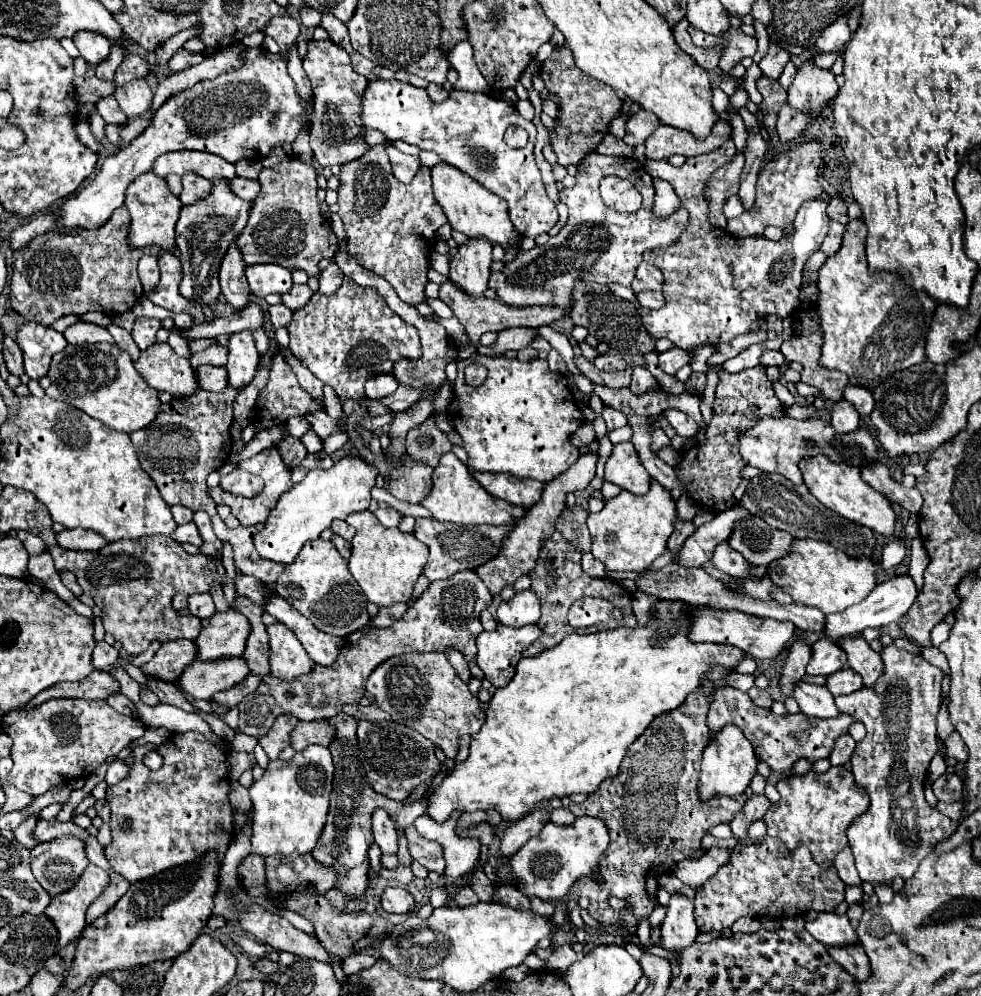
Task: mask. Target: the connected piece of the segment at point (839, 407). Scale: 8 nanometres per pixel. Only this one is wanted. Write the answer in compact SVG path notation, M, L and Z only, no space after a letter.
M838 400L832 408L832 418L830 418L832 428L838 434L846 434L846 432L854 432L860 424L860 416L856 412L856 408L852 408L846 400Z

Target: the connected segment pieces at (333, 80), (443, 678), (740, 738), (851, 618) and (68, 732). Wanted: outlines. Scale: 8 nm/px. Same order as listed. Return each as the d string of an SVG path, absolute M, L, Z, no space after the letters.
M310 40L302 64L314 90L314 116L310 128L314 158L320 166L342 166L356 160L368 150L368 144L362 140L364 130L360 128L360 98L366 88L366 78L352 70L348 52L332 40Z
M410 652L392 656L390 660L378 664L378 668L370 674L366 690L392 720L418 730L422 736L438 744L448 758L456 756L458 738L462 734L476 734L486 720L480 700L470 694L468 684L460 680L458 672L454 672L442 652Z
M734 724L724 726L720 732L712 736L712 740L708 742L702 754L702 774L700 774L700 784L698 784L700 798L710 800L716 794L726 794L726 796L742 794L746 786L750 784L752 776L756 774L756 764L758 764L758 758L754 754L754 748L746 740L742 730Z
M904 574L904 576L894 576L882 584L878 584L866 600L862 600L860 604L854 604L850 608L846 608L844 612L840 614L828 614L824 618L824 628L822 628L822 634L826 638L844 638L844 636L852 636L852 634L858 634L866 628L878 628L878 626L884 626L884 624L892 624L892 622L898 622L906 612L908 608L914 604L918 592L916 592L916 584L914 580Z
M48 700L34 710L6 712L2 730L14 740L10 754L14 768L8 780L32 796L44 794L58 784L90 776L106 758L144 736L140 718L124 716L104 700Z

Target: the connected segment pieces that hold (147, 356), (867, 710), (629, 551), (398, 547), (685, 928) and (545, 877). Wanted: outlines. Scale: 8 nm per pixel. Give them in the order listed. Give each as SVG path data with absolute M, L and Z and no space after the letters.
M152 344L140 352L140 358L134 360L134 368L146 378L150 388L166 390L174 398L190 396L198 390L194 384L194 374L188 358L178 356L168 344Z
M894 644L882 646L880 656L884 662L884 672L876 680L874 688L860 688L854 694L836 698L836 706L840 712L852 716L854 720L866 726L866 736L856 744L850 762L852 762L852 774L856 776L858 784L864 786L866 792L870 794L870 806L862 816L858 816L858 820L850 824L848 842L854 852L860 880L870 882L872 886L890 884L894 876L910 878L916 872L920 860L924 860L934 850L934 844L938 840L948 838L958 828L954 820L942 816L938 810L932 810L924 800L924 780L928 764L938 750L936 714L942 700L944 672L928 664L922 656L912 654L904 648L896 648Z
M656 480L644 496L622 490L616 498L606 500L600 512L588 516L588 530L592 536L590 552L604 562L606 570L644 570L666 550L666 542L674 532L674 520L676 504L668 490Z
M370 510L354 512L346 516L346 522L356 528L356 536L352 540L352 558L348 566L368 600L378 606L408 602L412 588L428 560L428 548L416 540L414 534L404 534L398 528L386 528L378 524L378 518Z
M672 894L668 914L662 922L662 946L674 948L678 954L696 940L698 928L694 922L694 904L684 894Z
M584 816L576 818L570 826L558 826L548 822L544 826L544 836L530 838L512 858L510 864L502 864L498 868L498 876L506 878L510 874L518 876L518 888L526 896L538 896L542 900L562 900L570 886L580 876L596 874L598 856L608 846L608 830L602 820Z

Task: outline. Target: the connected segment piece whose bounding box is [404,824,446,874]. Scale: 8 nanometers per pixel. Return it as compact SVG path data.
M413 824L404 828L408 848L412 858L418 860L428 870L444 874L446 863L442 856L442 848L434 841L426 840L415 830Z

